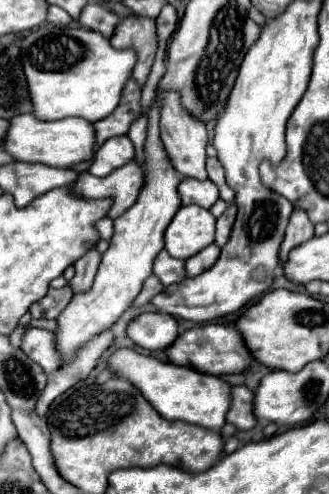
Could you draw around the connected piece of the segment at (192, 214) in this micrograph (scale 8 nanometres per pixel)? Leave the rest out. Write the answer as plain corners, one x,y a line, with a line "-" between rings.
195,204
183,206
165,230
165,250
175,258
187,260
213,244
213,236
215,216

